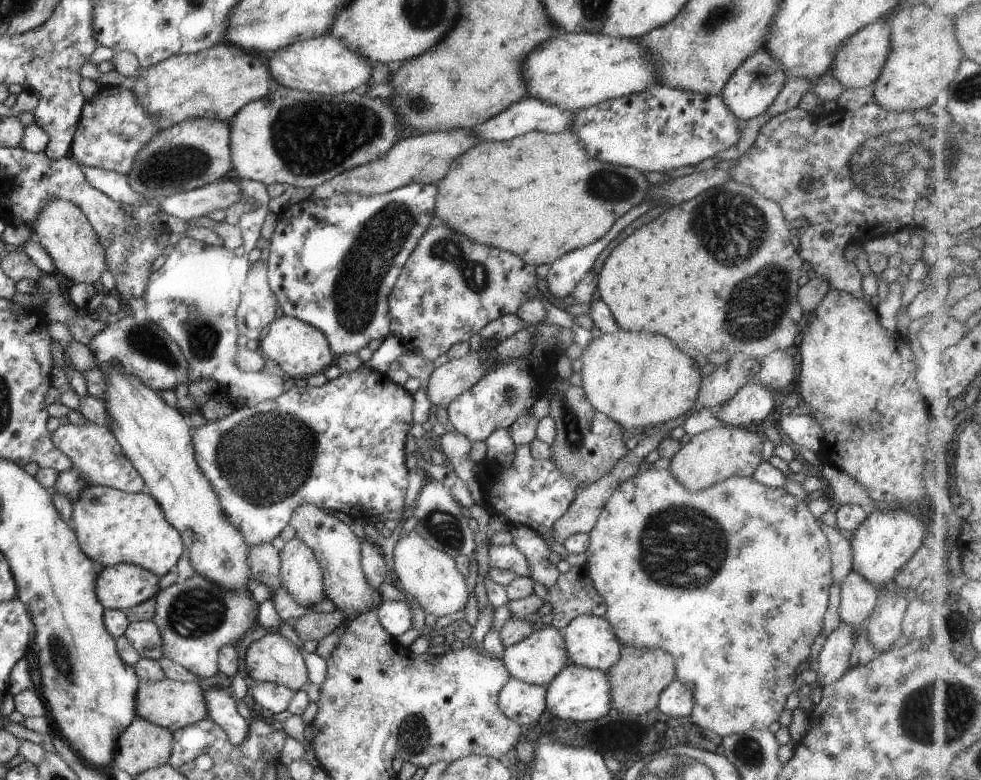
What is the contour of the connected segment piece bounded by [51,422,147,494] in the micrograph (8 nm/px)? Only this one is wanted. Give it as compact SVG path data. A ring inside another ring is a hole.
M90 422L80 425L62 424L51 436L54 447L68 456L71 467L78 470L87 487L104 486L132 494L147 491L142 476L139 476L136 468L124 456L118 440L108 427Z

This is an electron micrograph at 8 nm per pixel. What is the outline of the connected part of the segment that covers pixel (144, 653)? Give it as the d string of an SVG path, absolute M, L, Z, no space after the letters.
M151 620L130 623L125 636L140 658L159 660L163 657L160 630Z

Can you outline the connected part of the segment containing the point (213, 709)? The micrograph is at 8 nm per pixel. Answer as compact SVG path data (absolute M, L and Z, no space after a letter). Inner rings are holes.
M220 687L206 690L204 696L208 704L208 717L226 732L230 744L238 746L246 742L250 724L238 714L237 699L234 700L225 689Z

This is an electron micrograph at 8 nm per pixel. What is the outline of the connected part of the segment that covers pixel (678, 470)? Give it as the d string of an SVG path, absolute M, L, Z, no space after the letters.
M719 425L704 430L701 434L692 437L692 440L671 459L669 470L676 476L676 480L680 480L680 484L684 484L691 492L709 488L714 484L727 480L729 477L753 477L756 468L763 462L763 442L761 439L756 432L748 430L744 425Z

